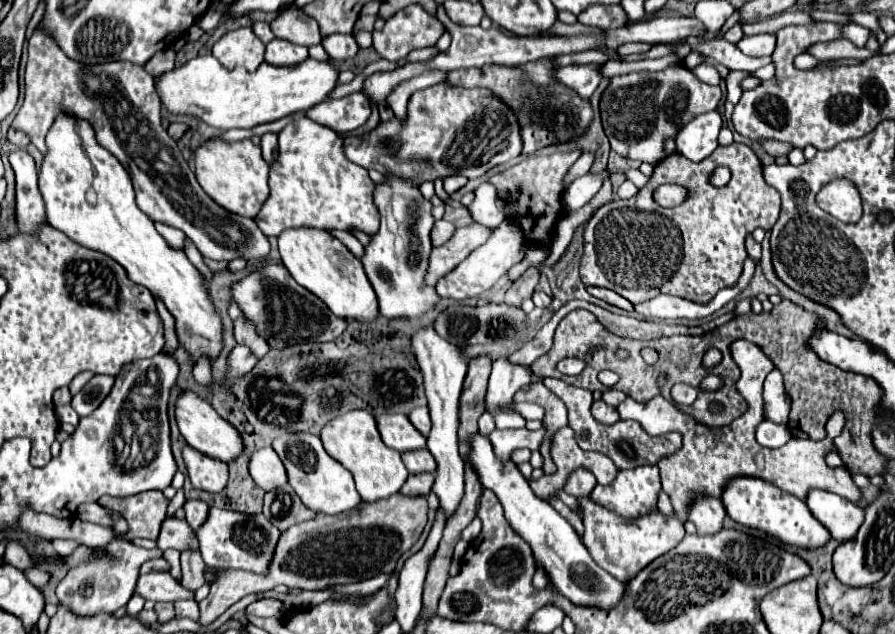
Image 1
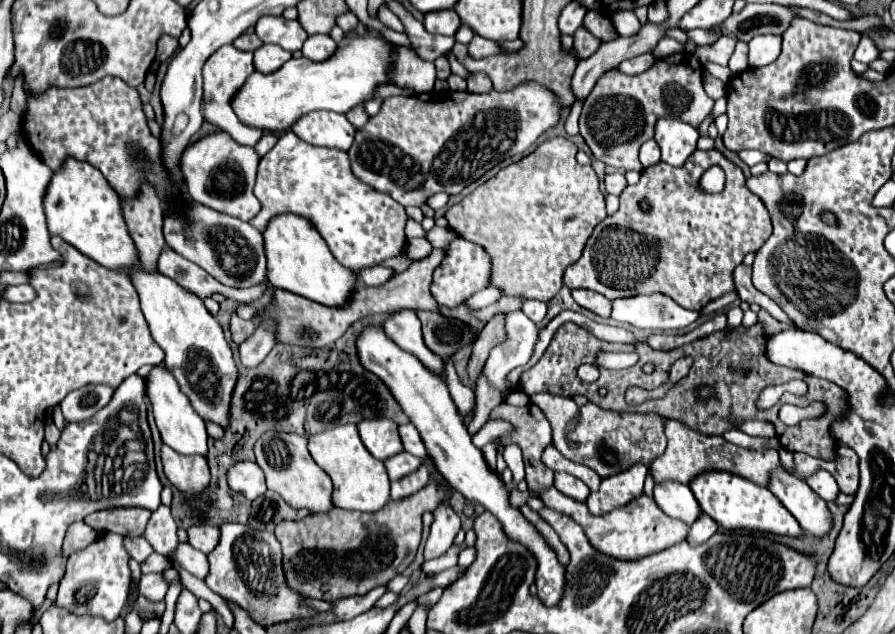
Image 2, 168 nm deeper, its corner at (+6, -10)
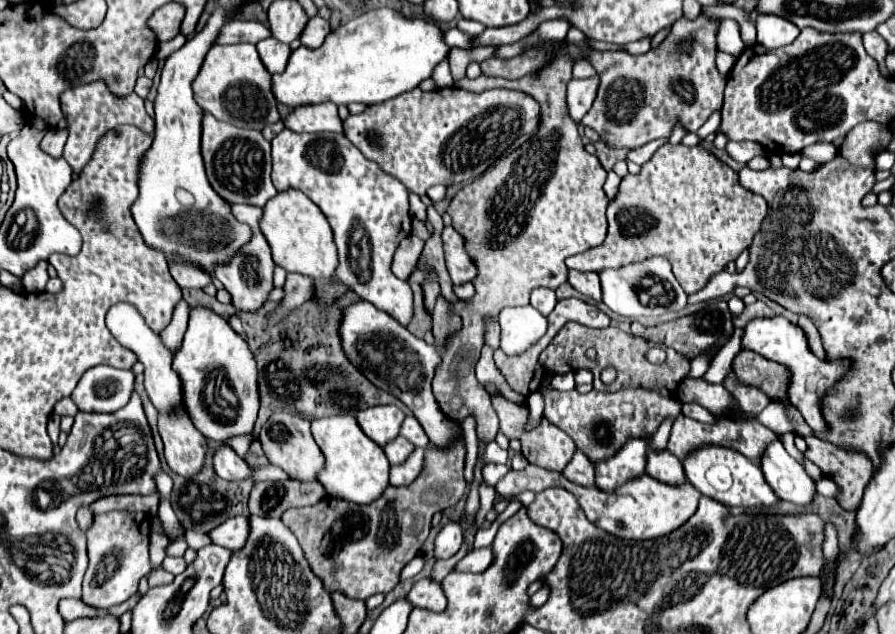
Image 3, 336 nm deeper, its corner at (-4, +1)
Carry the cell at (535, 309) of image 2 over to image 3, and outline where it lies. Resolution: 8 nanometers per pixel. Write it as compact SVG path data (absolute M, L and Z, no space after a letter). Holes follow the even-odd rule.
M538 287L532 291L532 297L530 297L530 305L536 307L542 315L550 315L550 311L554 309L556 305L556 293L552 289L544 289L544 287Z

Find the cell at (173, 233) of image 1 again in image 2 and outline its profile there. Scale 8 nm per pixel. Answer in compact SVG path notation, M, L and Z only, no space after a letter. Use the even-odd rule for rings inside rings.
M166 248L160 254L158 270L160 270L160 274L172 278L178 286L182 286L184 290L196 294L202 300L208 298L208 296L212 296L212 294L222 294L222 296L228 298L228 288L226 286L222 286L220 282L216 282L200 266L196 266L194 262L182 258L180 254L176 254L170 248Z

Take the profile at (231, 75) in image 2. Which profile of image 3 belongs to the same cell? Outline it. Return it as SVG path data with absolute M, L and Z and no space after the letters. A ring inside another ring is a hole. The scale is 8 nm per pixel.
M250 43L240 45L214 45L202 69L194 81L194 99L198 105L212 113L216 119L232 123L242 129L258 129L262 131L268 123L276 123L280 119L278 103L270 91L270 73L260 61L256 47Z

